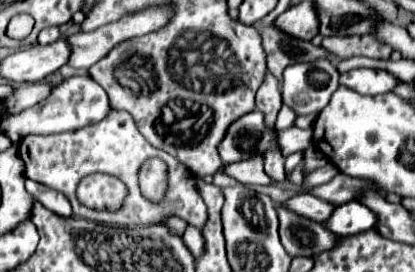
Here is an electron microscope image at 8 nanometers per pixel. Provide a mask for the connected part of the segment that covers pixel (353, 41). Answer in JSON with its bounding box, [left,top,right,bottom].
[322,34,392,60]

